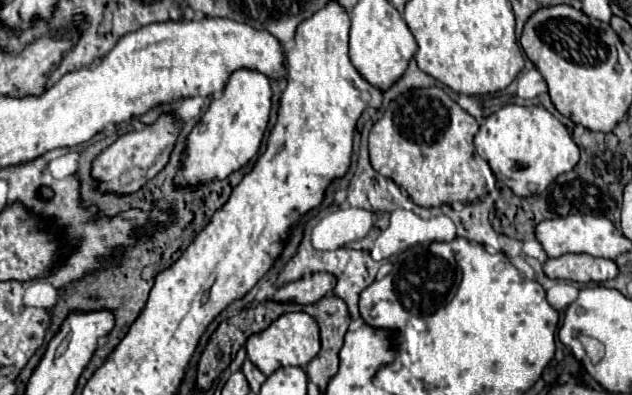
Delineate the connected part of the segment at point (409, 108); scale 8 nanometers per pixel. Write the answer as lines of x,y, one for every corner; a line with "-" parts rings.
415,88
391,100
385,114
373,124
369,132
371,164
379,174
405,188
419,206
473,202
487,194
483,174
489,170
473,146
477,130
477,120
443,88

